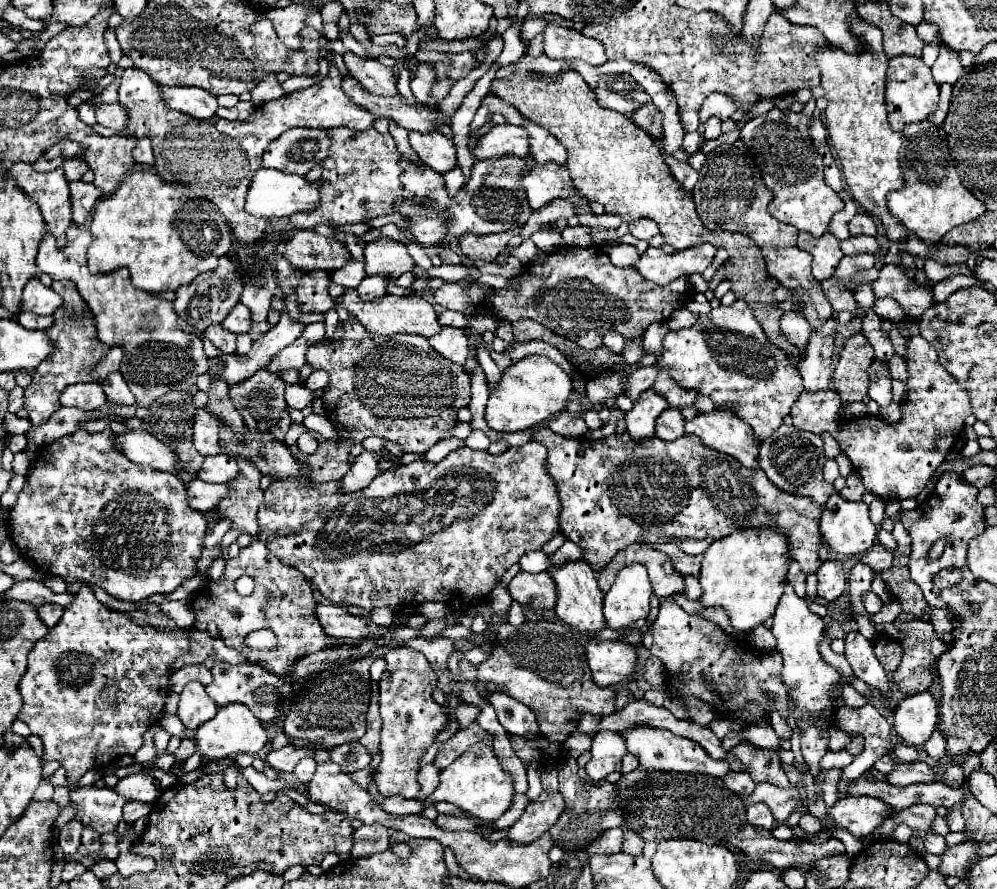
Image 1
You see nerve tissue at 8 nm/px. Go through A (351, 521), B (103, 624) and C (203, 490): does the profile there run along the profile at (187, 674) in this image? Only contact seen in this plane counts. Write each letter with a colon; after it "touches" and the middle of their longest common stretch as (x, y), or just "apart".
A: apart
B: touches (169, 677)
C: apart

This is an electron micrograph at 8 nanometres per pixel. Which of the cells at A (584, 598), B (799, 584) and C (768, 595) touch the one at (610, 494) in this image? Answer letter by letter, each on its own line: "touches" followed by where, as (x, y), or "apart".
A: touches (589, 564)
B: touches (799, 565)
C: touches (754, 528)

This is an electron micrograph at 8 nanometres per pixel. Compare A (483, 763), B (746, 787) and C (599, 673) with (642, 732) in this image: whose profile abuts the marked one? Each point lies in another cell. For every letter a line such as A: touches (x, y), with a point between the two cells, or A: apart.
A: apart
B: touches (732, 771)
C: apart

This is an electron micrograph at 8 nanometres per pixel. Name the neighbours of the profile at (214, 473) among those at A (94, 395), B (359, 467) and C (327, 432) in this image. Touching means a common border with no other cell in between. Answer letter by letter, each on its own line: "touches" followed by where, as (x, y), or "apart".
A: apart
B: apart
C: apart

